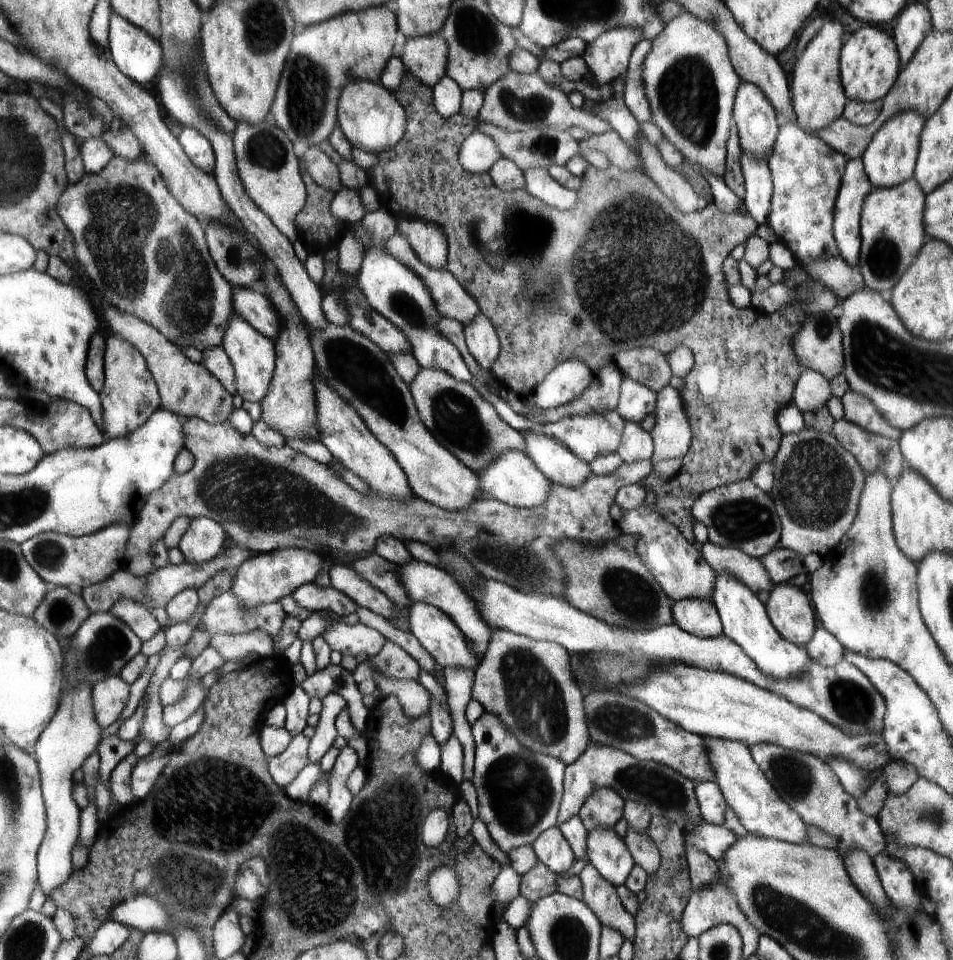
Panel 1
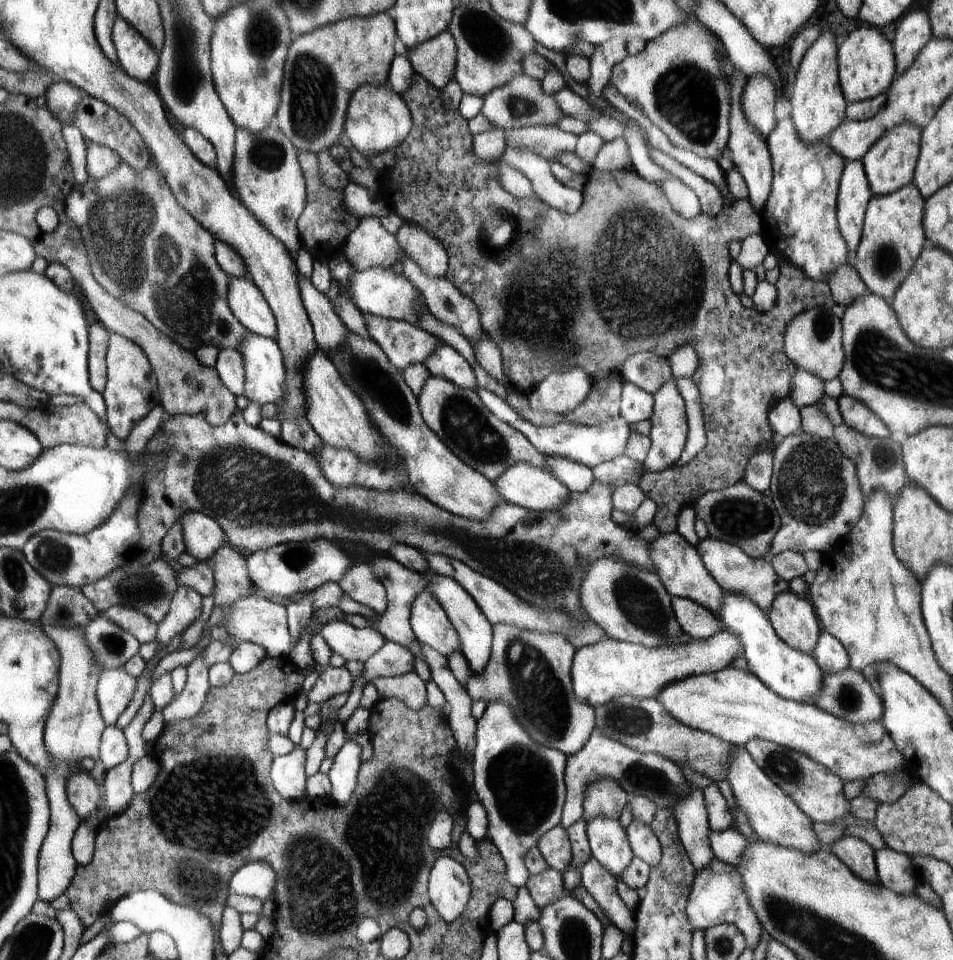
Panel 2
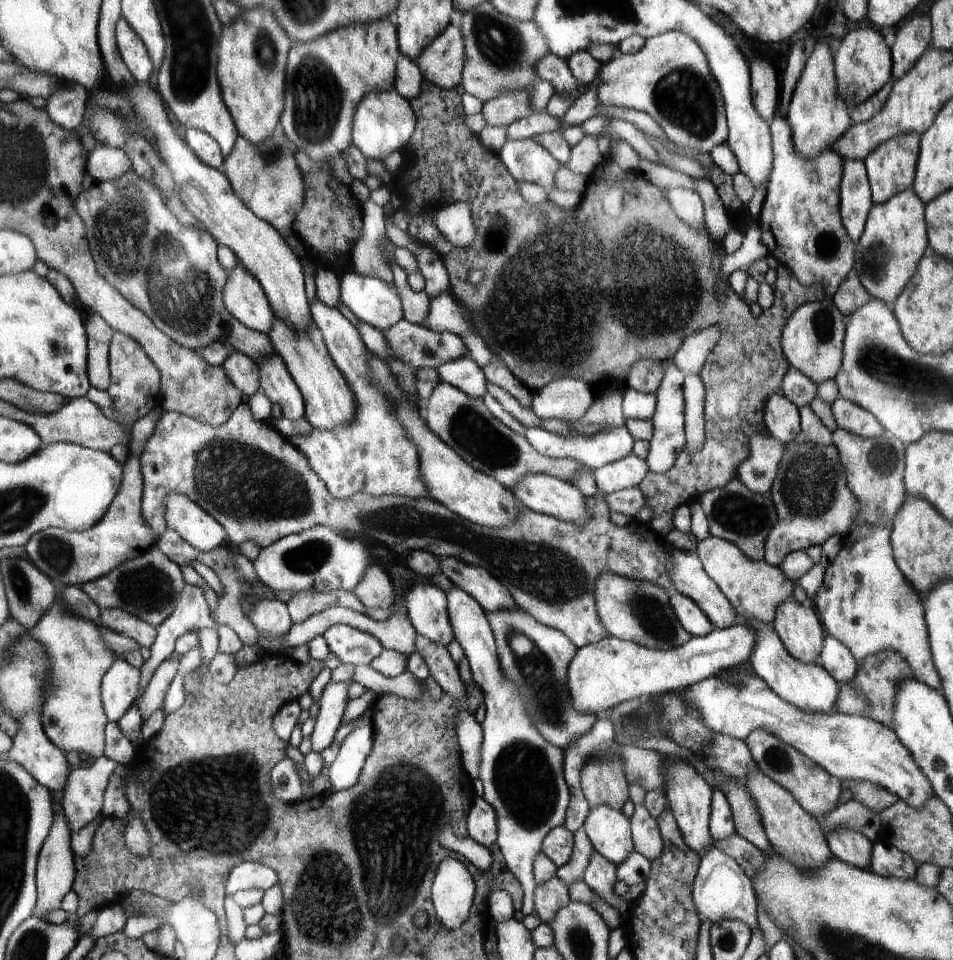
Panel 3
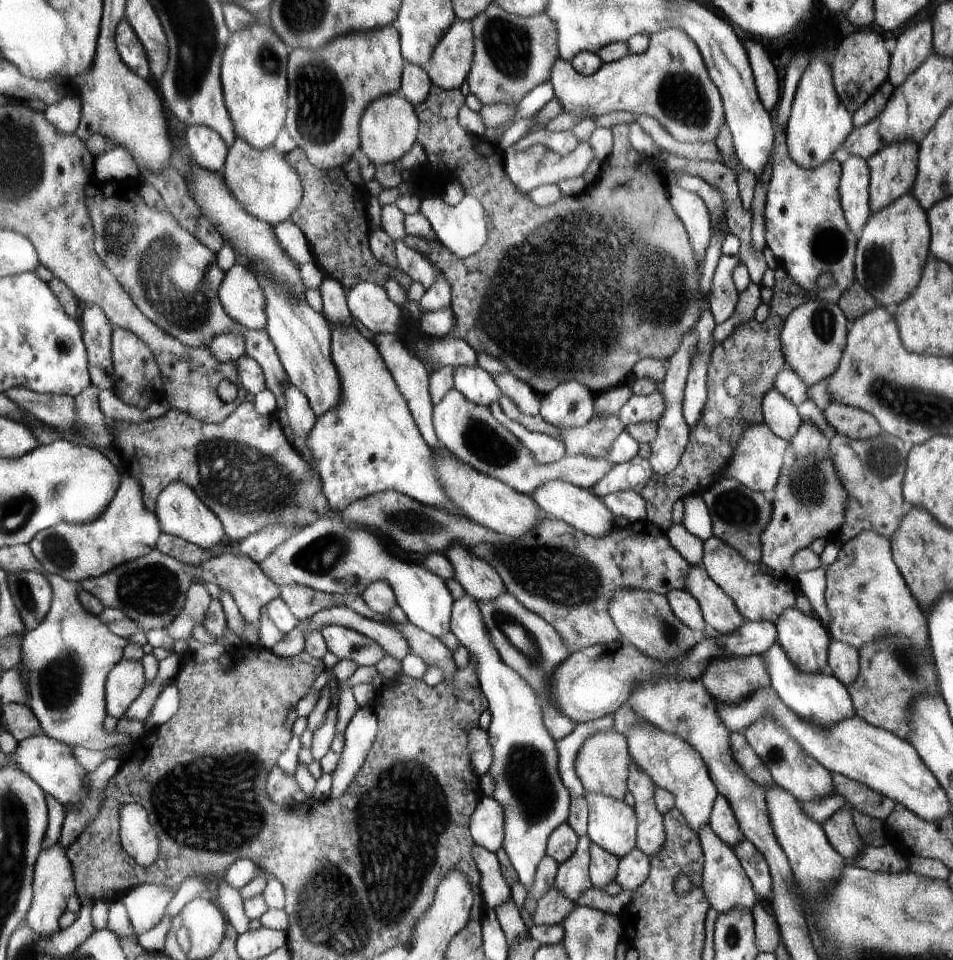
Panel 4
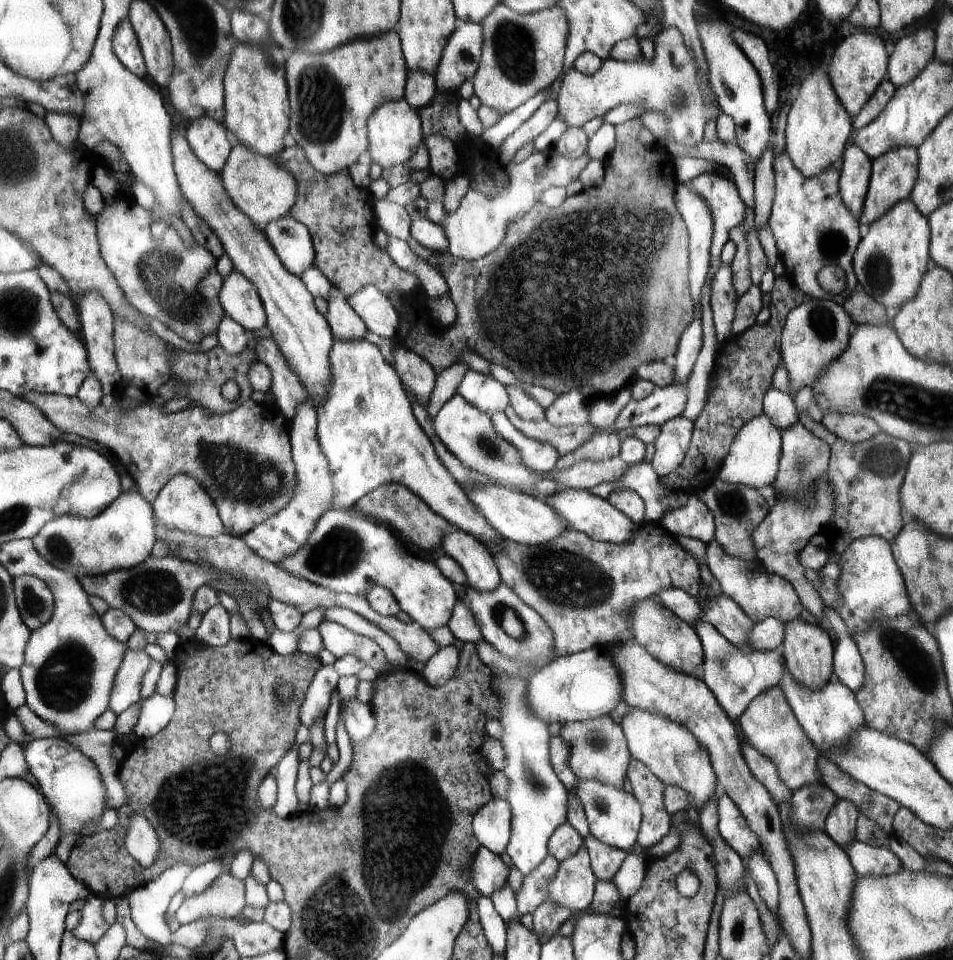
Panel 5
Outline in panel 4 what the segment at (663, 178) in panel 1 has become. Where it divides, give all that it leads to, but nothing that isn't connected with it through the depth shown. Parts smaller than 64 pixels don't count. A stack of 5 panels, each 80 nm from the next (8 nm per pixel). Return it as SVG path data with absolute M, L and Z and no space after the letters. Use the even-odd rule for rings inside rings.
M672 185L669 189L669 196L672 201L673 211L677 213L679 217L681 217L681 220L684 222L685 227L688 229L688 233L690 236L690 244L692 244L693 251L696 253L697 264L700 265L701 274L701 266L704 264L706 251L710 239L713 235L713 224L711 222L708 207L698 195L692 194L690 191L684 190L680 185Z

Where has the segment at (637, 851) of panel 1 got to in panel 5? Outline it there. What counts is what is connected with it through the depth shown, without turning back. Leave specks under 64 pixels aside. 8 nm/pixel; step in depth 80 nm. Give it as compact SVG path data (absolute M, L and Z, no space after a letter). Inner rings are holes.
M637 760L630 763L628 780L632 785L632 794L640 801L643 810L644 822L641 824L637 843L645 853L653 844L660 842L671 831L673 826L672 815L665 809L663 803L665 784L643 762Z

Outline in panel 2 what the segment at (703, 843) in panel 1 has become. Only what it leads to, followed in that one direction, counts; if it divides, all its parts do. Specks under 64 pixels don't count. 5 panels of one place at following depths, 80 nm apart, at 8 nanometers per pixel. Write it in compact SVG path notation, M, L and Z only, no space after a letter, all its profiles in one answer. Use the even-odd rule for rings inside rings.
M730 828L719 833L711 830L709 839L717 859L735 867L743 862L742 856L749 845L749 840L740 834L736 828Z

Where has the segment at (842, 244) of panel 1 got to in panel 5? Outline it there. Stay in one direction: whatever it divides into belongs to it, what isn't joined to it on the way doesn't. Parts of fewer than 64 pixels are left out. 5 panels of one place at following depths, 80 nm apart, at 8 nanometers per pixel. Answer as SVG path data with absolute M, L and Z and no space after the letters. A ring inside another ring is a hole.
M851 144L842 160L839 189L846 208L859 220L872 174L870 156Z

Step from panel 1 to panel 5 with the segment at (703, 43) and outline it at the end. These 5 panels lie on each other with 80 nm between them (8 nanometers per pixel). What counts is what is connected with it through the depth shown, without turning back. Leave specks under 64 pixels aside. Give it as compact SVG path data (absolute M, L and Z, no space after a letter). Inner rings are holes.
M676 27L664 28L656 38L655 53L652 59L643 58L639 62L617 61L614 58L602 61L601 67L590 76L581 70L572 67L567 73L563 72L557 80L560 85L557 101L557 117L562 119L568 127L582 127L590 119L603 118L610 110L619 104L642 103L646 111L657 110L665 114L670 121L671 137L674 142L687 146L696 146L703 140L706 122L710 119L720 118L717 112L718 104L712 88L708 93L702 90L701 82L697 77L697 68L689 51L684 44L683 34Z

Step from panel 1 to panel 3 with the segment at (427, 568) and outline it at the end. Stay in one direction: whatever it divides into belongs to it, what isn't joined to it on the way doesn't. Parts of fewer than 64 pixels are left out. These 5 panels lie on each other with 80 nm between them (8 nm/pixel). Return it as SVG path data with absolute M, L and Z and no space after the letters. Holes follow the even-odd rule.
M453 586L449 594L450 620L454 625L454 638L464 649L464 656L468 658L473 682L479 685L485 695L486 716L481 723L483 732L482 754L479 766L479 779L484 788L480 795L496 811L497 841L495 849L500 849L508 868L513 872L517 881L522 885L523 903L521 912L532 914L535 910L535 882L532 873L532 863L540 852L544 840L554 827L565 824L565 818L570 803L570 788L564 777L564 750L547 741L534 724L527 708L525 698L519 691L519 686L509 679L502 670L499 660L496 637L489 625L484 609L469 594L460 587Z

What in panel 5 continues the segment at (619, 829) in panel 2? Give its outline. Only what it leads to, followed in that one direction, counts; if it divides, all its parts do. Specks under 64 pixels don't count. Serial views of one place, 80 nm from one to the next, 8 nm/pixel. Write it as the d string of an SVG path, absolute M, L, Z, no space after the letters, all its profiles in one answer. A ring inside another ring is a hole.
M581 779L577 784L577 797L585 808L588 817L589 834L629 853L634 851L634 846L640 836L640 828L643 820L643 810L640 801L632 793L614 785L604 784L594 779Z

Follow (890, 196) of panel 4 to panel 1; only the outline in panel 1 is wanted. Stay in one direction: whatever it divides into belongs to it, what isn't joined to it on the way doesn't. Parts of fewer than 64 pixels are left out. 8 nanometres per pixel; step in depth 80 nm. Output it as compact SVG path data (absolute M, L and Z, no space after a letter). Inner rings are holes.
M916 111L900 112L875 133L865 154L861 156L869 180L874 180L874 187L892 188L913 178L925 119Z

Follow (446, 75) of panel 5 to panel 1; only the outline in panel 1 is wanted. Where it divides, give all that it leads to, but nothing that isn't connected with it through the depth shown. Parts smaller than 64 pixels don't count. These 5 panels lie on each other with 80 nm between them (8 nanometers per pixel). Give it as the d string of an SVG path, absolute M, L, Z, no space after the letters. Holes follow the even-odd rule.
M441 33L407 39L402 50L406 71L431 88L447 74L450 48Z

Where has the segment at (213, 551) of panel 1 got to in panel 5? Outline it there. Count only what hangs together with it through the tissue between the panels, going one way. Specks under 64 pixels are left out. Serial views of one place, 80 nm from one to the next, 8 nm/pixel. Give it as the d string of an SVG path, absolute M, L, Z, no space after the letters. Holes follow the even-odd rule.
M184 473L174 475L164 487L160 494L151 502L153 514L157 515L158 521L162 521L170 528L177 528L184 532L201 537L216 536L224 530L224 524L220 522L218 508L213 498L207 493L206 488L196 478Z

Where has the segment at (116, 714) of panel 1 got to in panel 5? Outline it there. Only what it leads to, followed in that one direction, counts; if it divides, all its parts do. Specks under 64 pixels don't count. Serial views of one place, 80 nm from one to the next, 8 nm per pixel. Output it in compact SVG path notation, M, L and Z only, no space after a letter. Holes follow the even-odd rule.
M126 646L123 662L117 670L108 710L113 710L118 716L142 699L141 684L151 666L151 660L144 649L130 649Z

